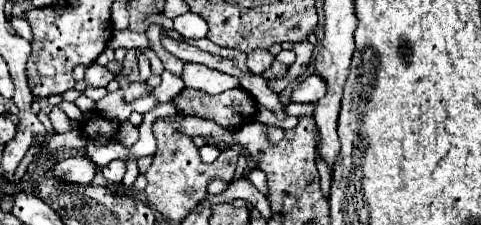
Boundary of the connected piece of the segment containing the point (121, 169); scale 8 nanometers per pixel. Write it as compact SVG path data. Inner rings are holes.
M112 161L102 171L104 171L106 179L110 179L112 183L120 183L122 177L124 177L124 173L126 173L126 163L124 161Z

